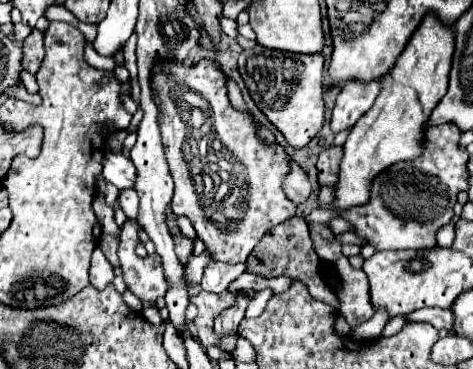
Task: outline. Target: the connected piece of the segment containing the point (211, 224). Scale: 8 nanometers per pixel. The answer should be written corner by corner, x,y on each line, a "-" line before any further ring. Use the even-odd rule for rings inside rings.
203,58
199,60
199,68
185,68
181,62
173,62
173,66
157,66
157,70
153,70
153,98
157,98
157,106
161,106
161,142
163,142
163,148
165,148
165,158
167,158
167,164
169,164
169,170
171,170
171,176
175,180
175,196
173,196
173,202
171,202
171,208
177,216
187,216
195,230
197,230
197,236
205,242
205,248
209,250
211,258
213,260
219,260
219,262
227,262
227,264
239,264
239,262
245,262
247,256
251,254
251,250
255,248
255,244
277,224
285,222
287,218
295,216
295,204
289,202
289,198
285,196
283,192
283,178
285,178
285,172
289,172
289,154
281,148
281,146
273,146
273,144
267,144
259,134
257,134
257,128
251,120
251,116
247,112
241,112
237,108
231,106
229,102
229,96
227,96
227,82
225,82
225,74
223,74
223,68
217,60
213,58

